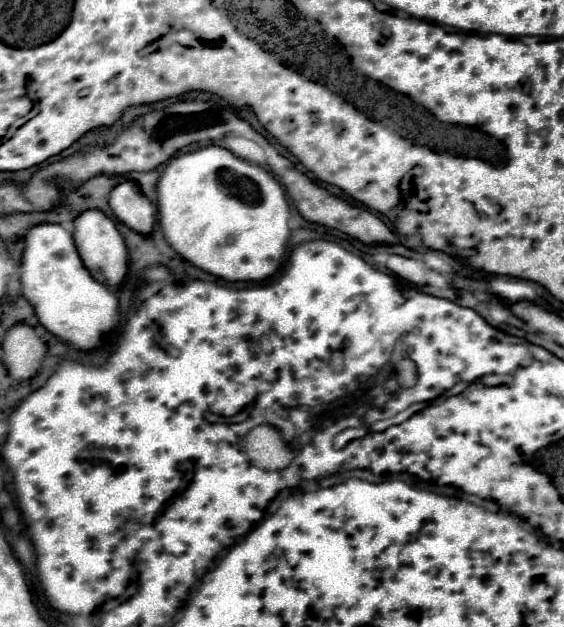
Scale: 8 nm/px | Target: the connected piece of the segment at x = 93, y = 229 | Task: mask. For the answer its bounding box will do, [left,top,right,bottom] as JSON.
[72,210,128,286]

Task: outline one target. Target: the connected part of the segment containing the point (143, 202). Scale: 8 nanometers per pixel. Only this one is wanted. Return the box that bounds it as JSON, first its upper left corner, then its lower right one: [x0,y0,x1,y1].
[108,180,156,234]

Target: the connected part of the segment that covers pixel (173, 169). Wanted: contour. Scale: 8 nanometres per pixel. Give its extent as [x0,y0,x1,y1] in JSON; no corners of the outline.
[156,144,290,282]

